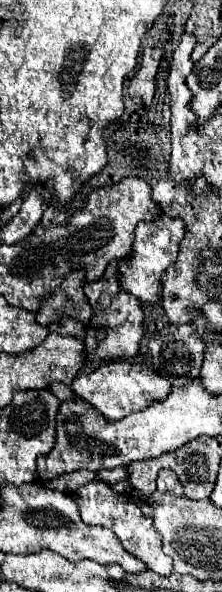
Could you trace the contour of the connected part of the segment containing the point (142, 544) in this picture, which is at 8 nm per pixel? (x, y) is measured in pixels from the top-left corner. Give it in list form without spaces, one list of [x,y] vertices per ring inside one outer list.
[[[89,481],[87,485],[75,489],[71,493],[71,497],[79,505],[81,519],[85,519],[87,525],[101,525],[101,527],[111,529],[119,537],[123,547],[131,555],[141,559],[151,571],[155,571],[159,575],[171,575],[173,573],[171,559],[161,551],[161,535],[157,535],[157,531],[153,527],[153,521],[149,517],[145,517],[135,503],[131,503],[129,495],[115,493],[111,489],[111,485],[107,485],[105,481]]]

